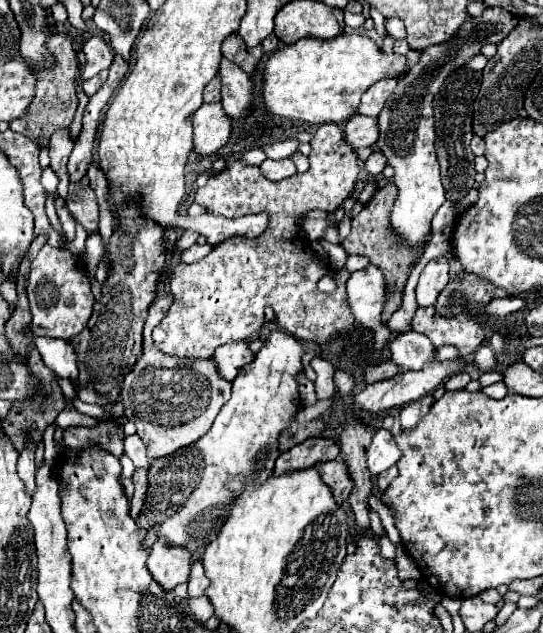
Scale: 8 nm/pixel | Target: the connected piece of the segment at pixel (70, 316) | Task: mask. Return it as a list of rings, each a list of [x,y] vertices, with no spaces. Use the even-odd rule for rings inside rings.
[[[44,245],[36,259],[32,261],[28,279],[28,299],[32,311],[32,333],[38,337],[58,337],[70,341],[88,323],[92,315],[94,297],[90,291],[90,281],[84,275],[84,261],[72,255],[68,249],[56,249]]]

